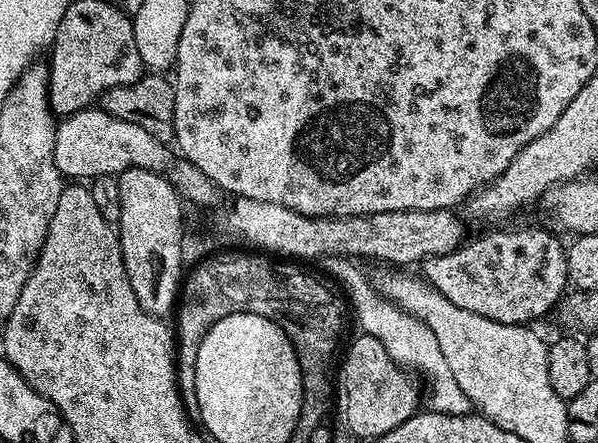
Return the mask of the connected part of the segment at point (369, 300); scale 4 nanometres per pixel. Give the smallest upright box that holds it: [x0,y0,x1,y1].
[322,257,473,415]

